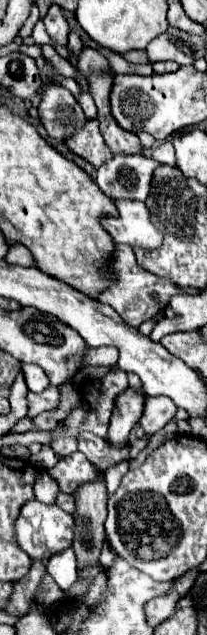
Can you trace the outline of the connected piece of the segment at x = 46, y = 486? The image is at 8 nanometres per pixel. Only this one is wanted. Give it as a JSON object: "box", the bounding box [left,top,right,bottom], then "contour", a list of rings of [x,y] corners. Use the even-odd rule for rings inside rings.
{"box":[34,475,58,505],"contour":[[[48,475],[40,477],[40,481],[36,483],[34,487],[34,493],[36,493],[36,499],[46,503],[46,505],[54,505],[56,501],[56,495],[58,495],[58,485],[54,479],[50,479]]]}

